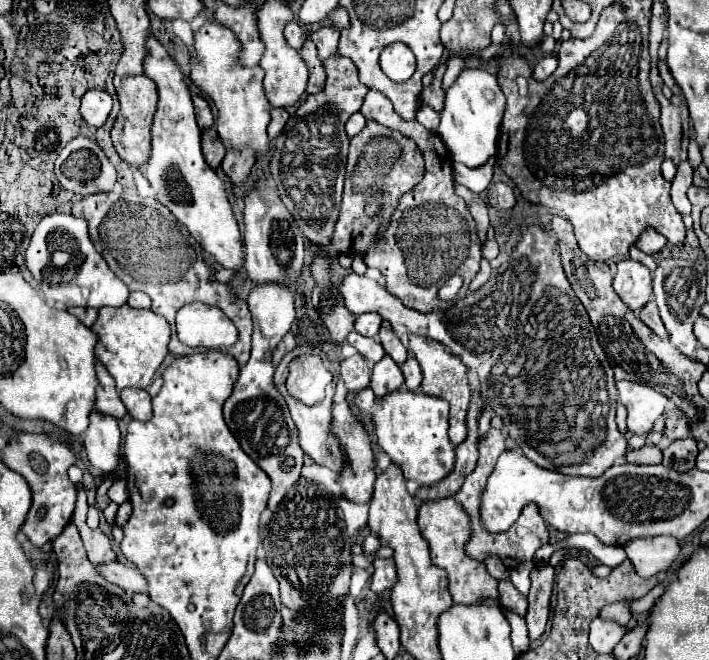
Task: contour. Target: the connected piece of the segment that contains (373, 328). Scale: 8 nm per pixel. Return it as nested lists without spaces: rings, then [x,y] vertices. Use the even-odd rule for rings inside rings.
[[[364,313],[356,319],[356,331],[364,337],[376,337],[380,331],[380,323],[382,317],[378,317],[378,313]]]

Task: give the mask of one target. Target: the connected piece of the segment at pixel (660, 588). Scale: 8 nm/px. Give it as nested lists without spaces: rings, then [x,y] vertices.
[[[656,585],[656,587],[654,587],[652,591],[648,591],[642,599],[632,601],[632,605],[630,605],[632,613],[646,613],[646,611],[650,611],[652,605],[654,605],[654,601],[656,601],[662,593],[664,593],[664,585]]]

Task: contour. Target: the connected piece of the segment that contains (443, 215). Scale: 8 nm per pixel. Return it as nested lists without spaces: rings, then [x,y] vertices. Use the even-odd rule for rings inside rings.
[[[370,89],[364,105],[360,109],[368,119],[374,119],[394,131],[404,133],[406,137],[414,139],[420,149],[424,149],[426,159],[426,175],[422,183],[414,189],[404,193],[398,201],[398,207],[392,215],[390,227],[378,235],[378,245],[374,245],[366,255],[364,263],[368,267],[376,267],[386,277],[386,287],[392,295],[396,295],[406,307],[418,309],[420,313],[428,313],[432,309],[448,309],[454,301],[446,303],[438,299],[440,289],[440,271],[458,273],[464,279],[458,299],[468,293],[468,285],[474,279],[480,267],[480,239],[476,233],[476,223],[464,203],[454,193],[454,175],[452,175],[452,161],[442,145],[438,133],[424,129],[418,121],[402,119],[390,99],[376,89]]]

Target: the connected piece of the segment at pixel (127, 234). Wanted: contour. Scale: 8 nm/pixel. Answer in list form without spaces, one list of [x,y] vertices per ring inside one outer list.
[[[110,191],[94,193],[74,203],[72,215],[88,219],[90,239],[96,251],[106,259],[108,267],[128,285],[130,291],[148,293],[152,297],[152,311],[166,317],[172,329],[174,315],[182,305],[194,301],[216,306],[226,313],[226,317],[236,325],[240,333],[238,341],[230,349],[226,349],[226,353],[230,353],[240,365],[250,359],[252,315],[246,301],[236,299],[230,293],[228,285],[208,279],[212,275],[212,269],[204,259],[202,247],[166,207],[162,207],[162,217],[158,217],[156,199],[142,199],[134,191]]]

